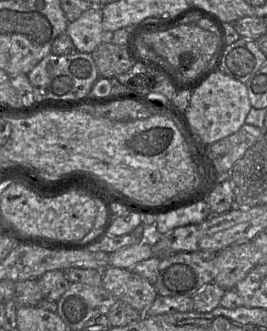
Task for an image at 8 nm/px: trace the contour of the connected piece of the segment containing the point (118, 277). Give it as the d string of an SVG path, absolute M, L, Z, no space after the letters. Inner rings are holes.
M108 266L102 270L102 286L143 315L157 297L154 284L132 269Z

